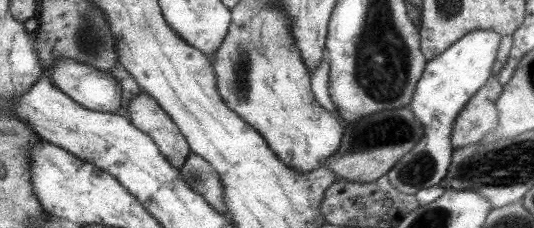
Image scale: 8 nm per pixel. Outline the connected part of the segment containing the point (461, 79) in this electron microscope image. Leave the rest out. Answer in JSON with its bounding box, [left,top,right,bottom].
[387,30,500,195]

